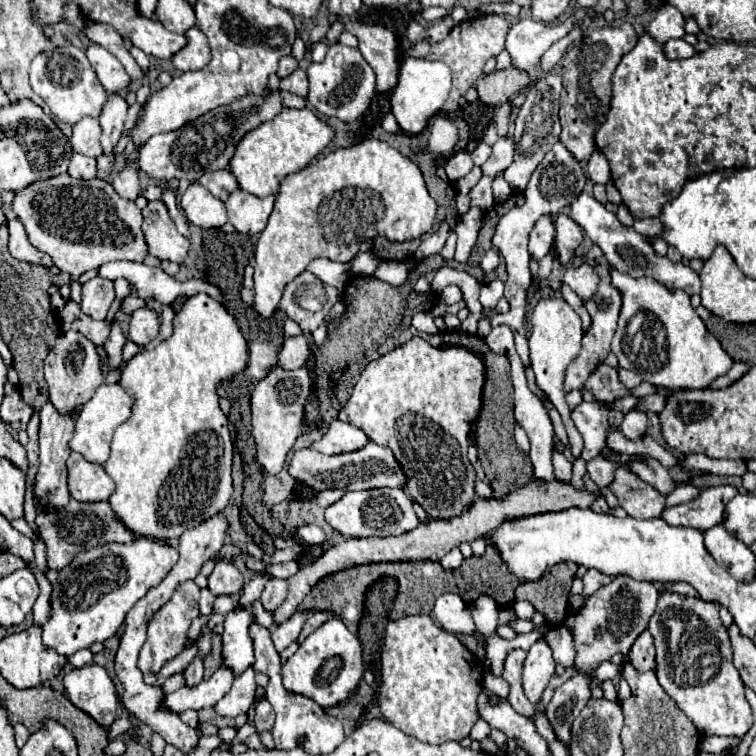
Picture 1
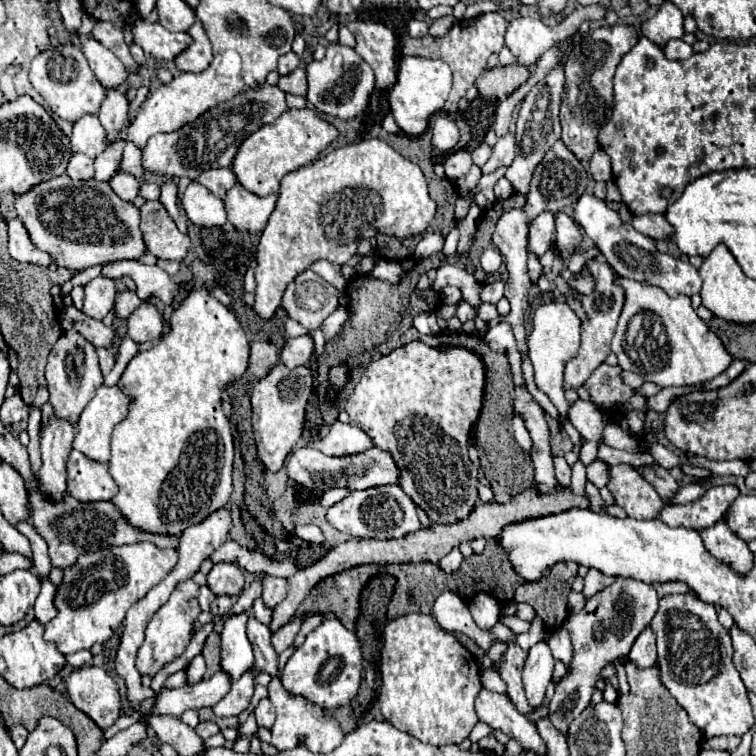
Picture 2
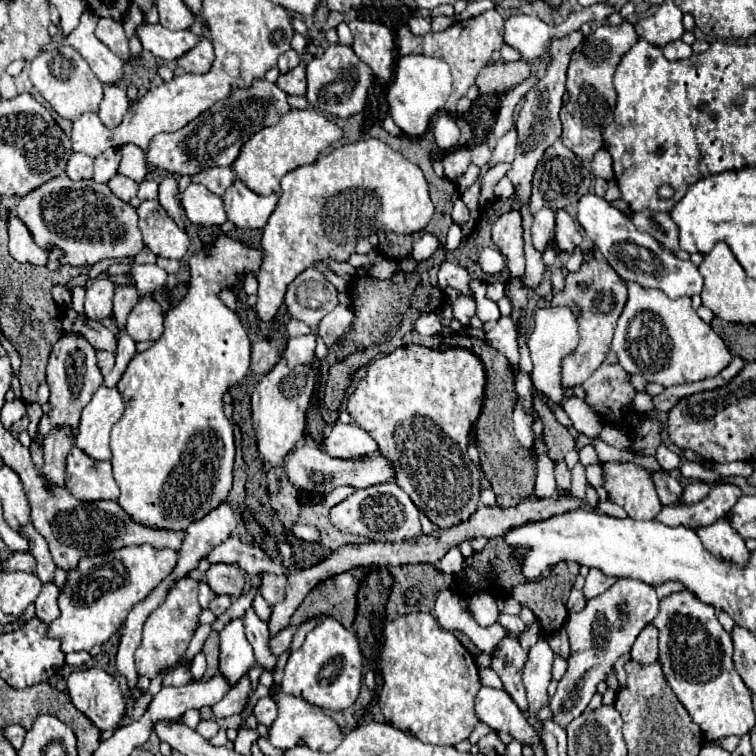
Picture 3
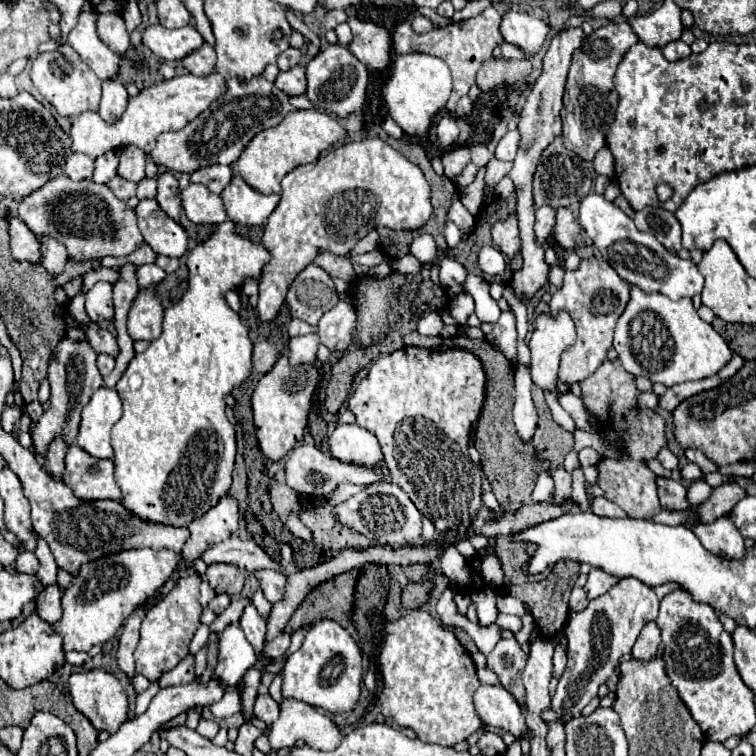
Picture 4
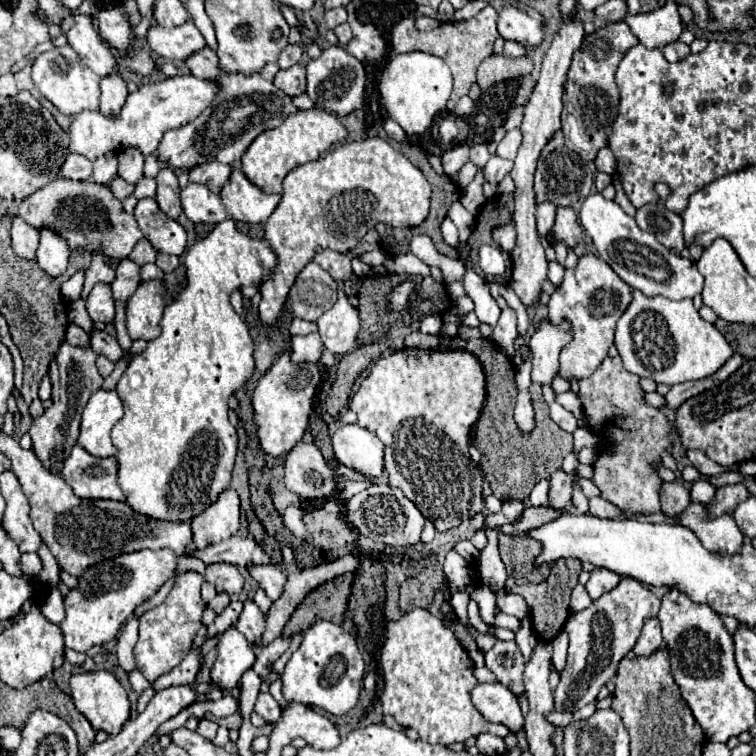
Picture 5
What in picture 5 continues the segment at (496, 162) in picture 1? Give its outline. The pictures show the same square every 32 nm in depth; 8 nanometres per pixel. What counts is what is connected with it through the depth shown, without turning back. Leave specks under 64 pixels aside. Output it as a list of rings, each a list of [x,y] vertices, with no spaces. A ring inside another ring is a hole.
[[[514,128],[514,130],[506,132],[504,140],[498,144],[498,152],[496,152],[496,154],[498,154],[500,158],[510,158],[510,160],[514,160],[520,144],[522,144],[522,130],[520,130],[520,128]]]

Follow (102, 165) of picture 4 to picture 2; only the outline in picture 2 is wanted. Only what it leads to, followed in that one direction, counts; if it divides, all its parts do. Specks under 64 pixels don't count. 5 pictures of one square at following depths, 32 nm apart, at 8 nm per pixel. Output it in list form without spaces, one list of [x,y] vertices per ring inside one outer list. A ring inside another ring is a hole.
[[[123,140],[120,141],[120,144],[112,144],[112,146],[108,146],[108,148],[95,159],[95,180],[98,180],[98,182],[108,182],[108,180],[118,172],[118,166],[120,166],[125,145],[126,141]]]

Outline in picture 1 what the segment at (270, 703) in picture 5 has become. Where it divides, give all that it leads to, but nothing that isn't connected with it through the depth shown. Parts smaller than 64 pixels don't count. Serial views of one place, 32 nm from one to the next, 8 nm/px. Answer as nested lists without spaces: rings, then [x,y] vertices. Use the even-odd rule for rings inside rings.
[[[266,698],[260,700],[254,712],[256,712],[256,728],[258,728],[258,732],[270,730],[272,724],[274,724],[274,710],[272,710],[270,702]]]

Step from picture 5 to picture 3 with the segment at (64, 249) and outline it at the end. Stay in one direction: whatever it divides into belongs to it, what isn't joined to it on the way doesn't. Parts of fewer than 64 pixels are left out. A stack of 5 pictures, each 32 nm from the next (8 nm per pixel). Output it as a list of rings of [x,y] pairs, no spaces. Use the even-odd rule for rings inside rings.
[[[52,246],[48,252],[48,262],[46,262],[46,268],[48,270],[58,270],[60,266],[62,266],[62,258],[64,258],[64,250],[62,248],[56,248],[56,246]]]

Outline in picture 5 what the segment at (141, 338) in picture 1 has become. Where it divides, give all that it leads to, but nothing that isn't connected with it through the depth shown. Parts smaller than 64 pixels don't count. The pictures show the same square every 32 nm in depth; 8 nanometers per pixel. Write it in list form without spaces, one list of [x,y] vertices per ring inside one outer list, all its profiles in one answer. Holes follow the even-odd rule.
[[[162,278],[144,280],[126,302],[126,326],[132,340],[154,340],[160,336],[160,316],[166,308],[164,302],[166,282]]]

